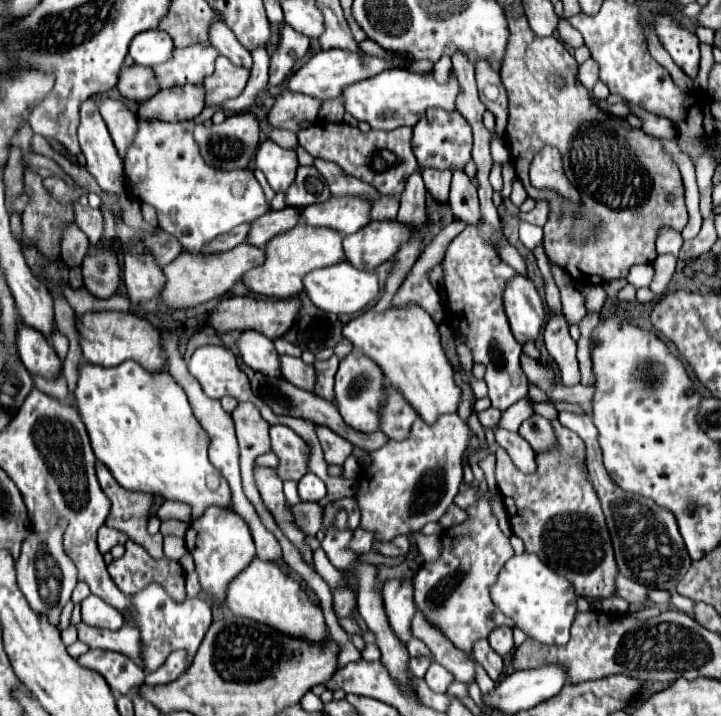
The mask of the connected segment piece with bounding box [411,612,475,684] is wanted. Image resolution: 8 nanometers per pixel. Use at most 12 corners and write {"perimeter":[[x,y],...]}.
{"perimeter":[[415,614],[411,632],[457,682],[475,682],[475,662]]}

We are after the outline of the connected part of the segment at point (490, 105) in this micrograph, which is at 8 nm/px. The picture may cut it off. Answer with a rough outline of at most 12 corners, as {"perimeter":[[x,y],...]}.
{"perimeter":[[485,58],[475,60],[479,98],[507,126],[507,92]]}

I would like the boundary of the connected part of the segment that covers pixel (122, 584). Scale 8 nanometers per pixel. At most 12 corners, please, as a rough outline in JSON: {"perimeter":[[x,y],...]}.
{"perimeter":[[131,540],[109,564],[115,586],[127,596],[159,582],[177,602],[185,598],[185,570],[155,560]]}

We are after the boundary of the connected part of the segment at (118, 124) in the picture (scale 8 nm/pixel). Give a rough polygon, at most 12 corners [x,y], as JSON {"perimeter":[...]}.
{"perimeter":[[103,98],[99,112],[123,156],[137,114],[125,102]]}

